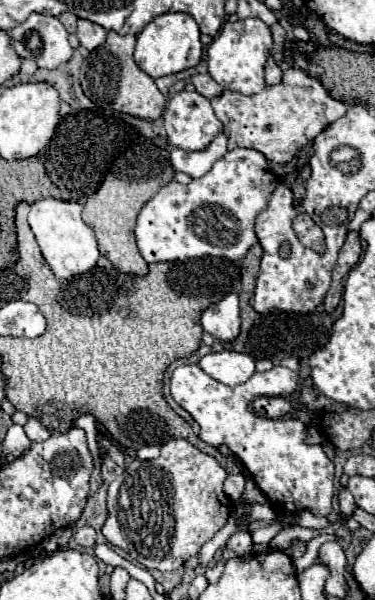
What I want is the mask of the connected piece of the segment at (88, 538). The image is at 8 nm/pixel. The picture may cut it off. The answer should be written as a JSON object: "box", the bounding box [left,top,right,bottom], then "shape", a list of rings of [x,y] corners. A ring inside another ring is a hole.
{"box":[73,526,96,547],"shape":[[[85,526],[73,535],[74,541],[82,547],[92,547],[96,543],[96,531],[89,531],[89,526]]]}

